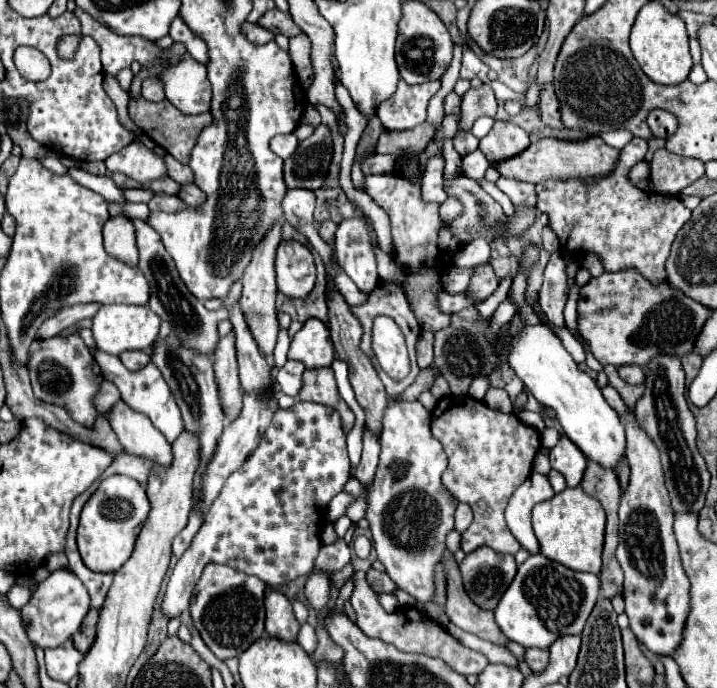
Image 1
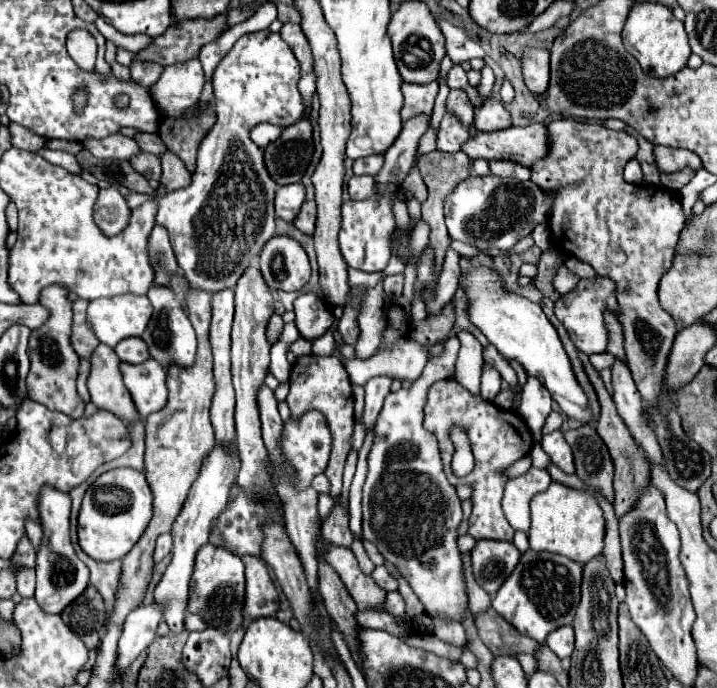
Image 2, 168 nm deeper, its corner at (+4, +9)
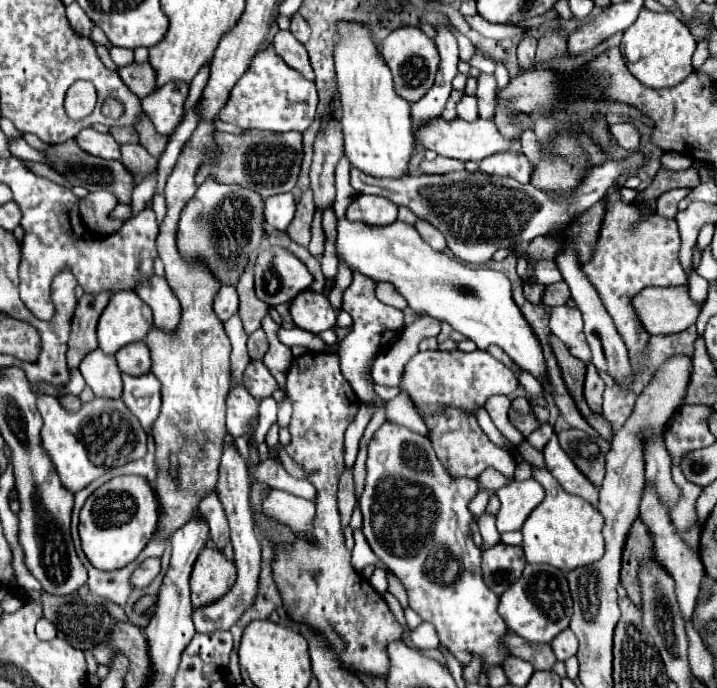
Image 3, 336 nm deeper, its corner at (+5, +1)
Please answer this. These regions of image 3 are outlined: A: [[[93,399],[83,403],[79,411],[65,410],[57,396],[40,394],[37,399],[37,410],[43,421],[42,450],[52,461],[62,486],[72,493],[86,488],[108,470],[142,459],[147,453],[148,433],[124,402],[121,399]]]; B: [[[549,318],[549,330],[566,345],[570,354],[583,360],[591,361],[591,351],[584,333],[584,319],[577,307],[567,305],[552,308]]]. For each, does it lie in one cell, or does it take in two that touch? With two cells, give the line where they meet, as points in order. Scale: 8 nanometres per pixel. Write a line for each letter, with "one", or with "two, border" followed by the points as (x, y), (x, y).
A: one
B: one

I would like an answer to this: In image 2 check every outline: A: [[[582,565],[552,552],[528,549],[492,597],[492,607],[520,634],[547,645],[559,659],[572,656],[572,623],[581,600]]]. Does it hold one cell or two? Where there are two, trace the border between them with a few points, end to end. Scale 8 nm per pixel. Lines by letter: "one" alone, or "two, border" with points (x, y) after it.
A: two, border (571, 625), (566, 624), (557, 627), (547, 636), (544, 643)

